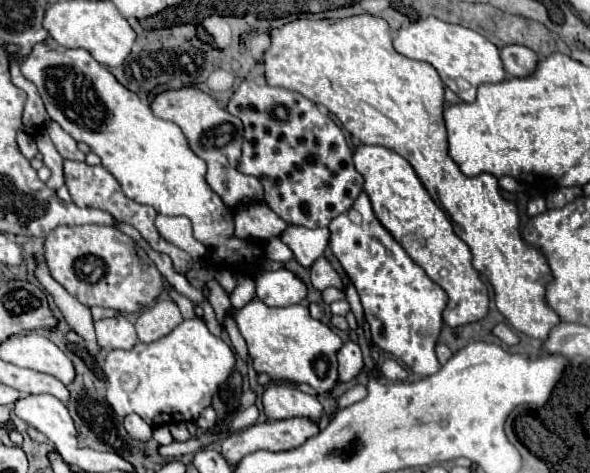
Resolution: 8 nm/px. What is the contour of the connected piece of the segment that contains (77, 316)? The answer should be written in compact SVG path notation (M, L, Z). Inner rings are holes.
M41 261L41 263L37 265L35 275L37 275L39 283L43 285L43 289L47 289L47 291L53 295L57 307L61 309L61 313L63 313L65 321L71 325L71 329L75 329L75 331L85 339L85 345L87 345L89 353L91 353L91 355L97 355L97 353L99 353L99 347L97 347L97 343L95 343L95 331L93 331L93 321L91 321L91 311L89 311L89 307L85 307L85 305L81 305L79 301L75 301L75 297L71 297L71 295L51 277L51 273L49 273L49 269L47 269L47 265L45 265L45 261Z

